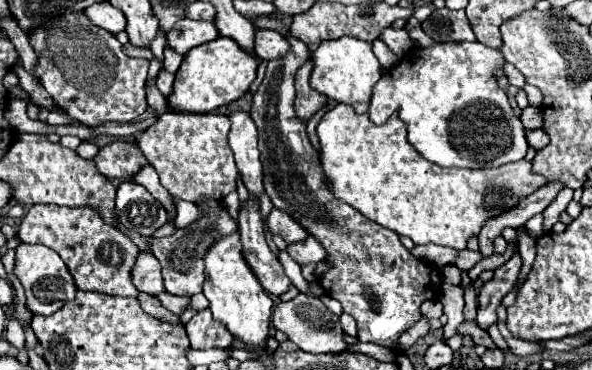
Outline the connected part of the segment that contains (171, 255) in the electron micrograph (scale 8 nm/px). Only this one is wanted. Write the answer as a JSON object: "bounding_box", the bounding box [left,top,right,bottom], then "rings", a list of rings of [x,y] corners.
{"bounding_box":[149,198,237,296],"rings":[[[201,198],[201,202],[195,202],[201,208],[201,218],[187,228],[175,228],[175,232],[167,238],[151,238],[149,248],[153,256],[161,262],[163,278],[165,278],[165,290],[175,296],[193,296],[201,292],[203,280],[205,280],[205,250],[217,242],[217,238],[223,238],[223,234],[237,232],[237,222],[231,218],[231,214],[225,210],[221,202],[213,202],[211,198]]]}

